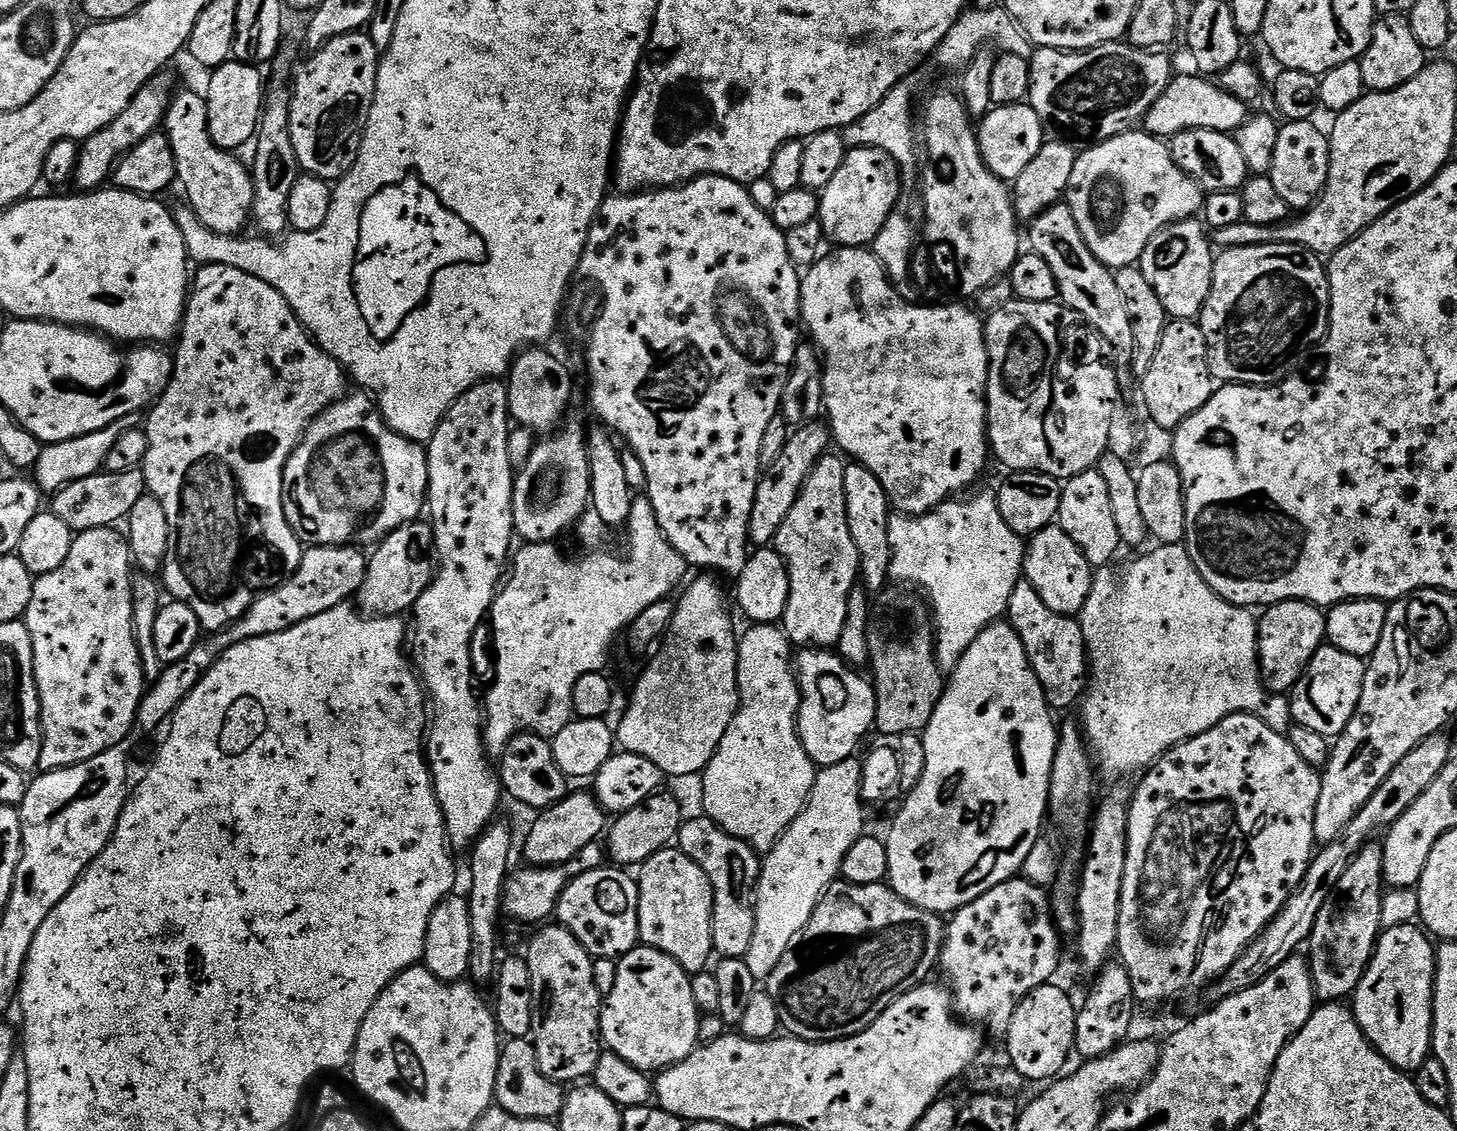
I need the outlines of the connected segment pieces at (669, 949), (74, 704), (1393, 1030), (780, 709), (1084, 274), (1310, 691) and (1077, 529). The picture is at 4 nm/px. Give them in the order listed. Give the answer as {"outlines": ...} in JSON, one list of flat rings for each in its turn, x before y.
{"outlines":[[[669,846,658,850,649,860,639,865,638,872,638,926,640,940,647,947,657,948,678,962,685,972,695,974,709,967,708,959,713,959,712,950,712,911,714,910,714,890,710,886,710,878,679,847]],[[111,527,95,528,94,530,75,533,70,546,70,554,66,554,66,562,62,562,62,566,58,566,58,570,54,570,50,574,35,577,32,593,30,594,30,606,25,610,22,617,24,625,28,627,28,633,30,634,34,674,36,675,36,685,40,695,40,729,44,735,39,767,41,773,72,767,76,763,86,762,87,759,94,758,95,755,110,750,111,747,118,746,130,734,130,730,135,724,135,716,141,707,140,699,144,697,146,691,146,677,144,667,140,661,140,648,136,645,136,639,134,638,134,622,132,621,132,574,134,561,132,551,128,549,127,539,121,533,119,536,116,531,115,527]],[[1416,922,1383,929,1376,942,1372,960,1354,993,1356,1000,1354,1011,1356,1021,1360,1023,1360,1029,1366,1034,1368,1041,1402,1072,1414,1074,1430,1059,1434,985,1436,985,1436,948,1429,933]],[[758,624,738,640,738,686,740,709,734,714,714,758,704,767,703,815,713,820,734,838,746,842,757,854,772,851,780,835,802,814,816,781,817,767,806,754,800,741,796,717,800,715,800,685,794,667,794,648,783,627,776,624]],[[1061,202,1047,208,1031,221,1029,228,1032,229,1026,232,1027,243,1028,240,1032,243,1029,244,1031,251,1050,262,1054,278,1058,278,1059,299,1100,333,1105,345,1114,353,1115,367,1127,369,1132,363,1134,330,1130,314,1126,314,1126,302,1122,302,1122,293,1118,291,1113,269,1107,268,1105,264,1098,262,1098,258,1094,258,1094,254,1090,254,1090,246,1086,246,1078,230,1078,222,1074,222,1074,214,1068,209,1067,203]],[[1331,646,1318,649,1290,693,1293,721,1306,726,1306,730,1314,730,1314,734,1329,738,1341,736,1350,718,1354,718,1354,710,1362,698,1365,667,1365,661,1361,657,1346,654,1346,650]],[[1099,470,1073,476,1061,487,1058,523,1061,530,1072,539,1074,546,1078,546,1078,550,1093,566,1111,565,1116,551,1121,551,1118,526,1114,523,1114,510,1110,507,1110,494]]]}

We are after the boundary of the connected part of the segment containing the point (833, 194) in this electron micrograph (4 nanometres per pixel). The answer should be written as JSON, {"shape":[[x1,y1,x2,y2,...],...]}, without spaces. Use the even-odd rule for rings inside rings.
{"shape":[[854,148,847,154,834,174,830,186,819,193,819,222,824,231,824,239,836,248,868,248,878,230,886,226,886,218,897,211,900,200,900,167,886,154,877,148]]}

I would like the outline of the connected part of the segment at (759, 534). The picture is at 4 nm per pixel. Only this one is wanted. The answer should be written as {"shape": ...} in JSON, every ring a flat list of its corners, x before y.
{"shape":[[813,422,795,429,789,435,784,452,760,477,760,484,754,494,752,517,748,527,748,538,753,545,768,546,775,541,778,530,782,530,782,522,786,522,786,514,790,514,790,506,798,498,810,470,819,462,830,448,830,429,827,423]]}

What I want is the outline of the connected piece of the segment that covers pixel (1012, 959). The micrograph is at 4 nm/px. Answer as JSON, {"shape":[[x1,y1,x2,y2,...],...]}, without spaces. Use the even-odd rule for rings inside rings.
{"shape":[[1013,878,1010,880,1007,880,1006,882,1002,882,998,886,994,886,994,890,986,890,986,894,982,894,982,898,978,898,974,902,970,902,966,906,962,906,960,909,958,909,957,912,951,913,950,919,947,921,946,924,946,931,944,933,944,945,942,946,942,950,940,951,940,963,938,965,939,971,944,971,944,976,948,981,946,981,946,987,949,992,952,994,952,1006,955,1012,955,1015,959,1017,961,1021,967,1022,973,1026,981,1026,980,1024,985,1024,986,1027,989,1028,990,1031,993,1032,994,1035,1003,1037,1005,1033,1007,1033,1008,1027,1010,1026,1010,1022,1014,1018,1014,1010,1016,1007,1021,1004,1022,1001,1027,998,1028,995,1030,995,1031,992,1033,992,1036,988,1041,988,1042,985,1049,983,1053,979,1052,976,1056,972,1056,967,1060,964,1060,936,1061,933,1058,931,1058,924,1057,921,1054,919,1054,908,1053,905,1050,903,1050,896,1049,896,1049,904,1048,904,1048,896,1043,887,1039,884,1033,884,1031,880,1027,878]]}

